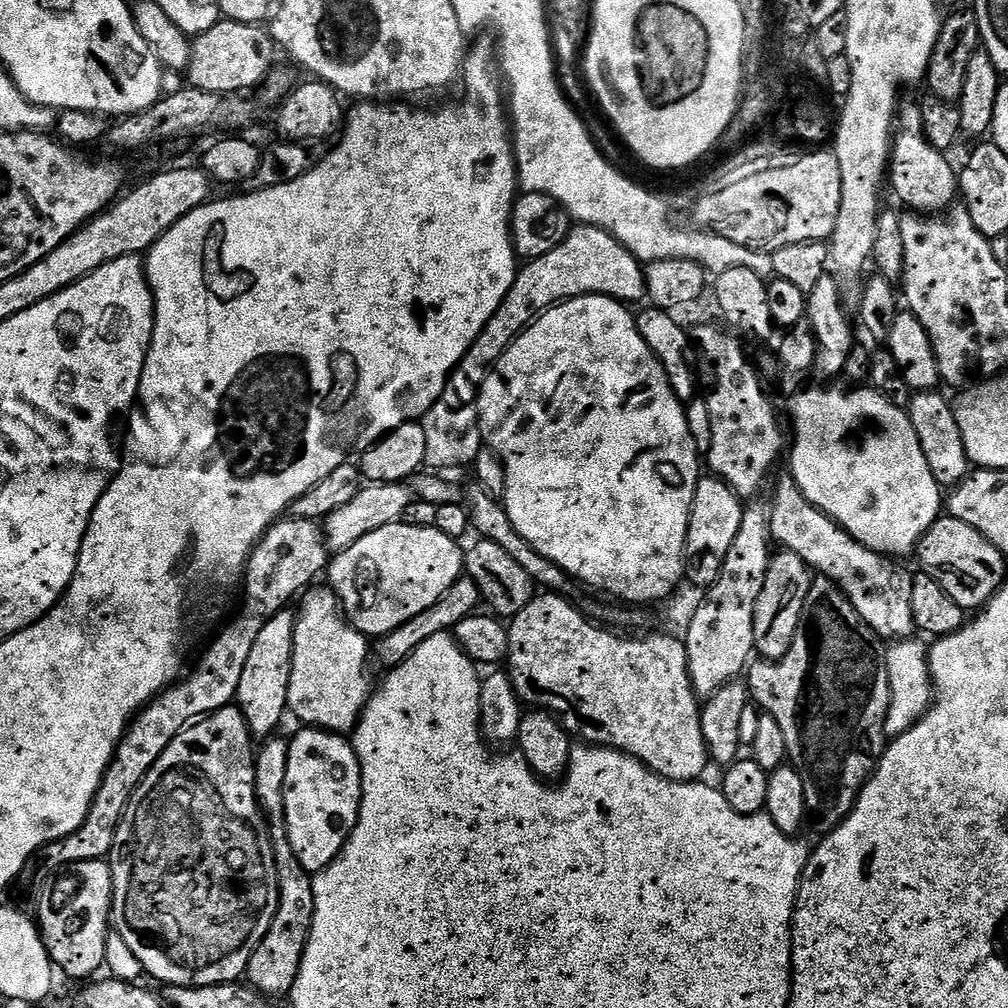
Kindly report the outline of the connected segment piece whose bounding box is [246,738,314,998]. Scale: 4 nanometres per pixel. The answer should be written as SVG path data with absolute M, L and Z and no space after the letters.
M268 738L263 741L264 746L255 753L256 757L256 799L263 819L268 819L267 835L272 838L272 849L276 855L276 869L278 870L278 886L280 887L280 901L278 910L274 914L272 928L262 938L262 942L254 950L248 963L246 980L251 987L266 997L287 997L292 991L294 982L298 978L300 963L308 945L308 935L312 929L314 918L314 890L312 876L298 862L294 850L290 846L288 827L284 817L284 787L286 786L286 758L288 757L288 740Z

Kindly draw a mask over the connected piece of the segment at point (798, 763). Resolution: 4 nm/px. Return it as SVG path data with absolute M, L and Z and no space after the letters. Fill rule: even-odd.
M813 579L790 650L778 661L757 659L747 669L746 683L755 707L757 704L761 713L772 716L782 726L788 760L802 774L802 782L806 782L809 813L820 816L824 830L837 828L856 807L856 799L871 780L886 747L884 727L892 695L881 636L854 610L848 595L834 581Z

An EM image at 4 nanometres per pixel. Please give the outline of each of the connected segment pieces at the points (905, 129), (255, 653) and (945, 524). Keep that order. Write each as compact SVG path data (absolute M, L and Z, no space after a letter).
M905 103L898 112L898 131L892 142L890 188L905 204L905 209L921 214L939 214L958 200L958 172L945 153L934 150L924 136L919 103Z
M285 610L274 614L262 626L258 642L250 649L250 658L246 658L246 670L242 670L242 682L238 682L235 703L246 718L248 729L253 737L268 738L288 712L288 687L292 673L292 655L294 654L294 630L297 613Z
M947 514L941 515L920 540L919 556L920 564L924 567L921 568L923 575L934 578L934 582L938 582L938 586L942 586L942 590L946 590L946 594L950 594L950 598L954 598L954 602L958 602L958 606L965 610L983 609L1006 580L1005 553L978 534L974 526L966 526L966 522Z

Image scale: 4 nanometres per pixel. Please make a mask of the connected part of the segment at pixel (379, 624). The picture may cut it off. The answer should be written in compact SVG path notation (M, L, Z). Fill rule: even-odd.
M403 522L387 524L382 526L382 530L366 534L366 538L358 538L358 542L354 542L354 546L345 552L335 553L326 569L326 580L335 592L348 623L369 638L379 638L398 630L410 622L410 618L434 606L434 602L438 602L442 594L446 594L446 590L450 590L450 586L454 586L454 582L465 575L465 549L460 547L454 538L442 534L442 530L435 527L423 528Z

